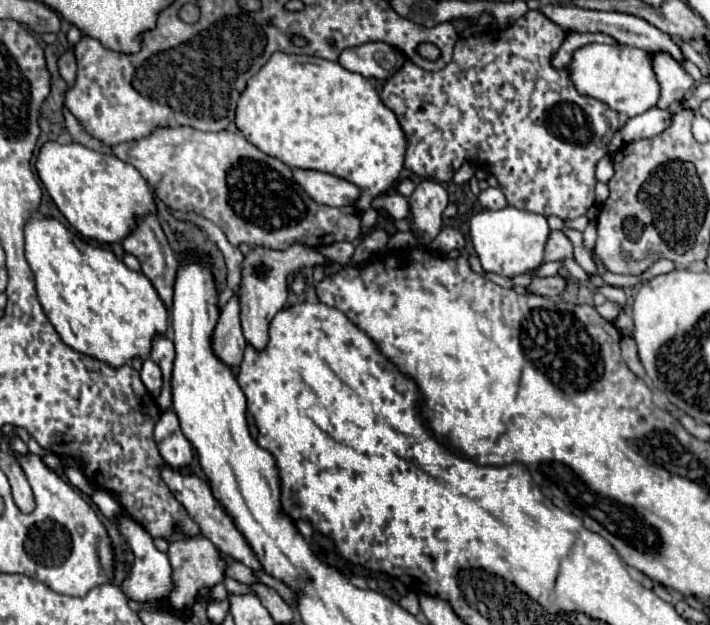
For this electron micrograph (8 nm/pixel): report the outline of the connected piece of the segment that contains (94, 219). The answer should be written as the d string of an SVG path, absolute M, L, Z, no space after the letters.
M44 142L38 148L34 166L58 210L86 238L104 244L120 242L146 212L156 210L148 182L132 164L110 154L94 152L78 142Z

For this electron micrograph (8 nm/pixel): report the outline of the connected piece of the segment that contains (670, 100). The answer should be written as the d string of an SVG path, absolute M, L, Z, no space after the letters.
M666 52L652 54L652 70L660 84L660 100L656 106L662 110L670 108L674 102L680 102L694 86L692 76Z

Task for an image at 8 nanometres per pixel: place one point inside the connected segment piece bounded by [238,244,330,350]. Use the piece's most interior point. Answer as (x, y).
(262, 293)

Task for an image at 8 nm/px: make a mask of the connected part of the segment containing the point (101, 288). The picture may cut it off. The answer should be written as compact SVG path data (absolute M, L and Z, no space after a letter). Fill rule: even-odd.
M28 218L24 228L24 252L26 260L34 272L38 298L42 298L44 312L60 338L74 348L76 352L88 354L92 358L104 360L110 366L122 366L134 356L148 356L154 334L166 332L168 308L156 294L152 282L142 274L130 270L110 248L100 248L84 242L80 236L74 236L62 222L56 218Z

